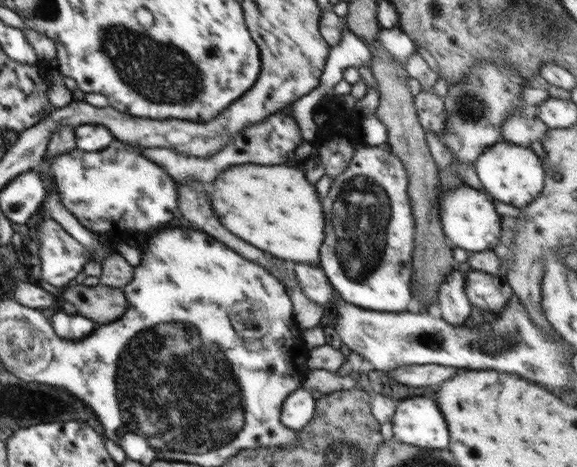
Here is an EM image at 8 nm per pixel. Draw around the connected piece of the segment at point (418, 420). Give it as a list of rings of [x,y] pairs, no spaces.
[[[405,398],[398,401],[391,420],[394,440],[421,449],[447,449],[450,432],[447,421],[435,399]]]

